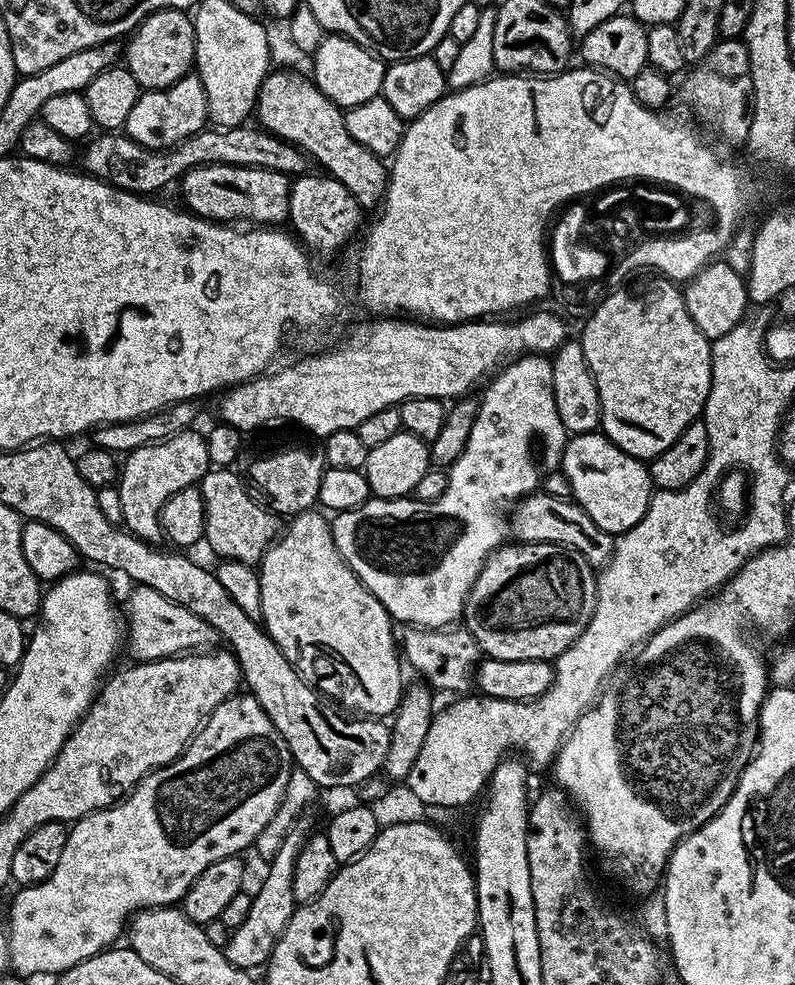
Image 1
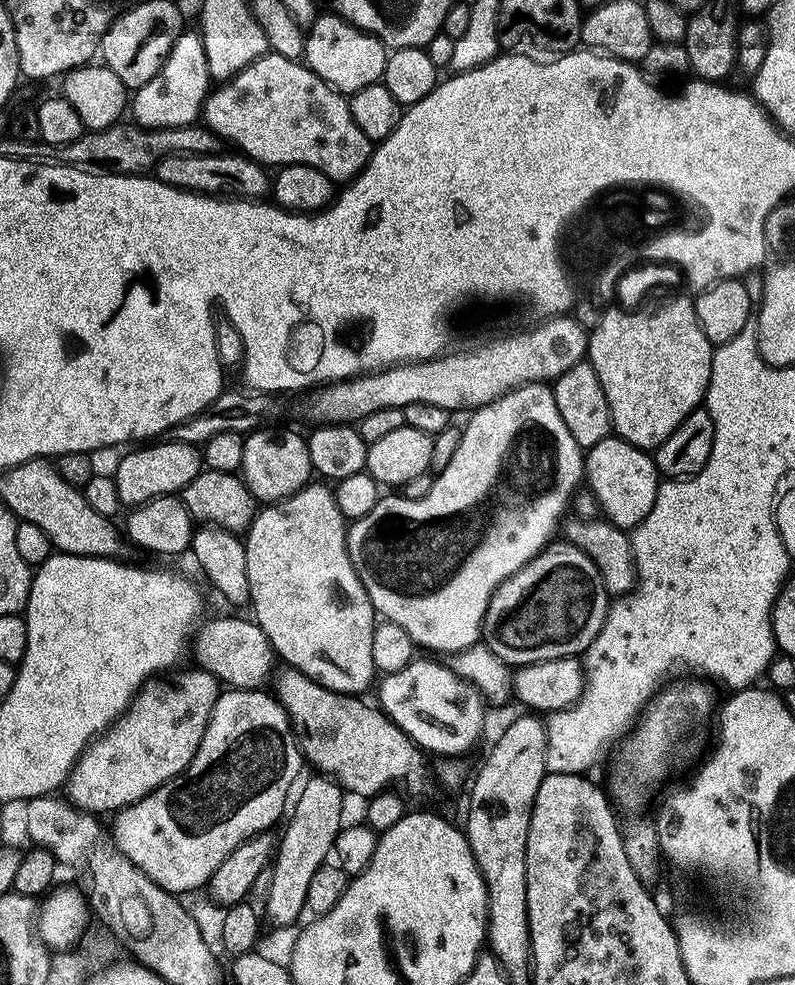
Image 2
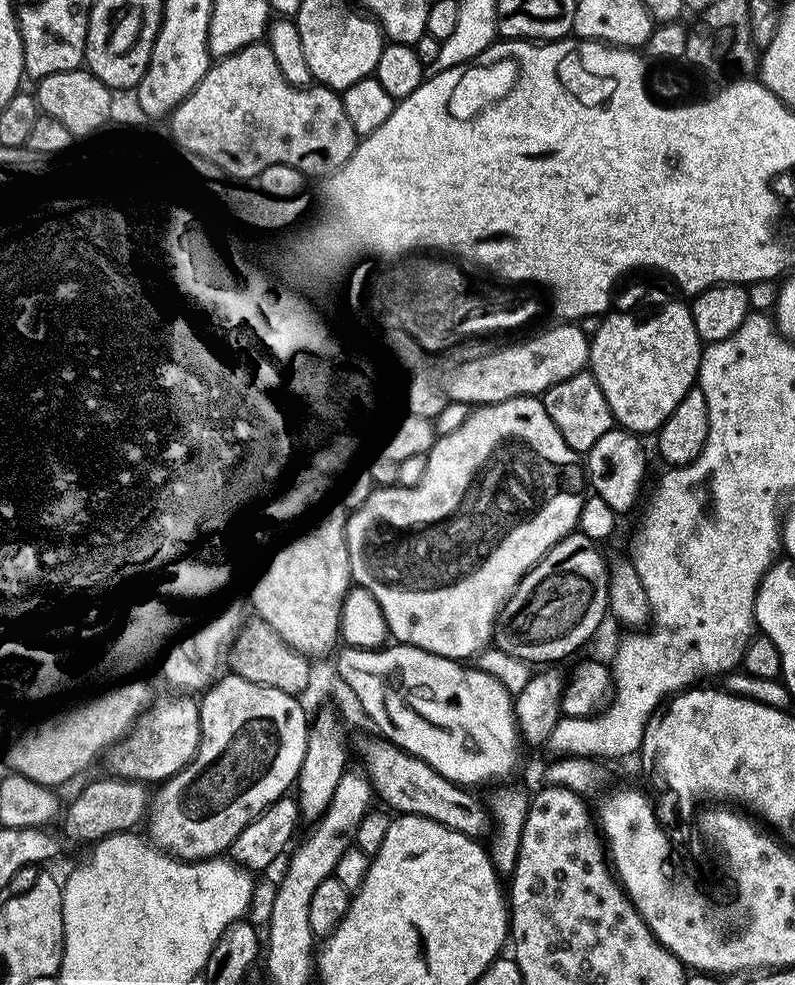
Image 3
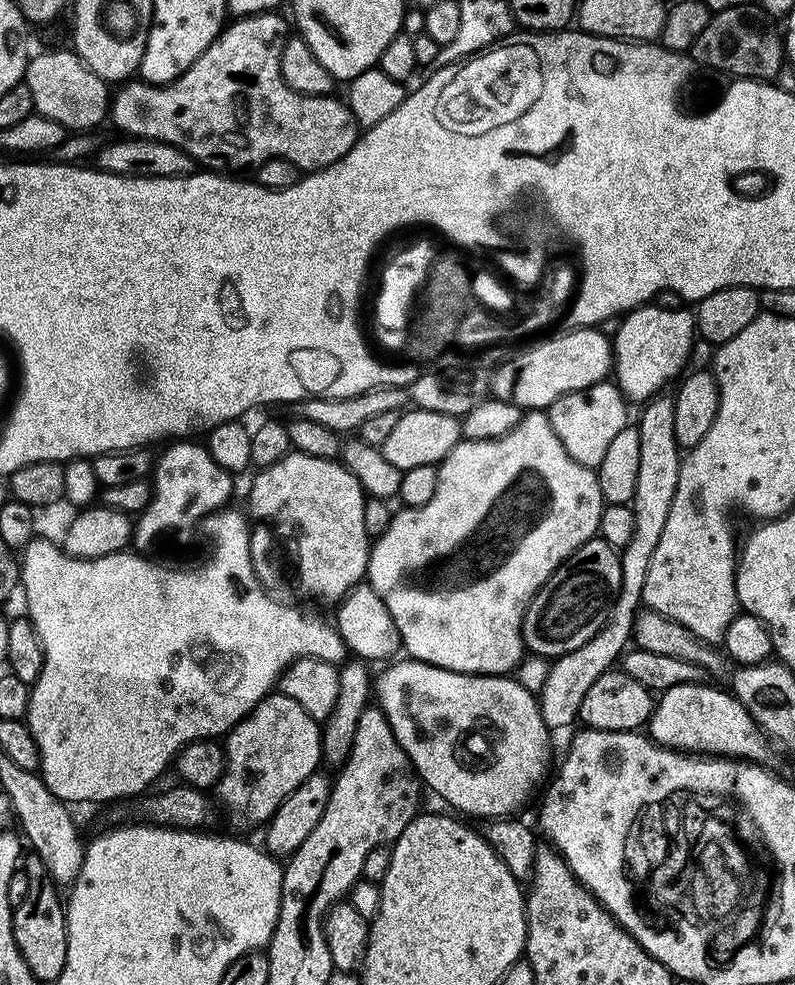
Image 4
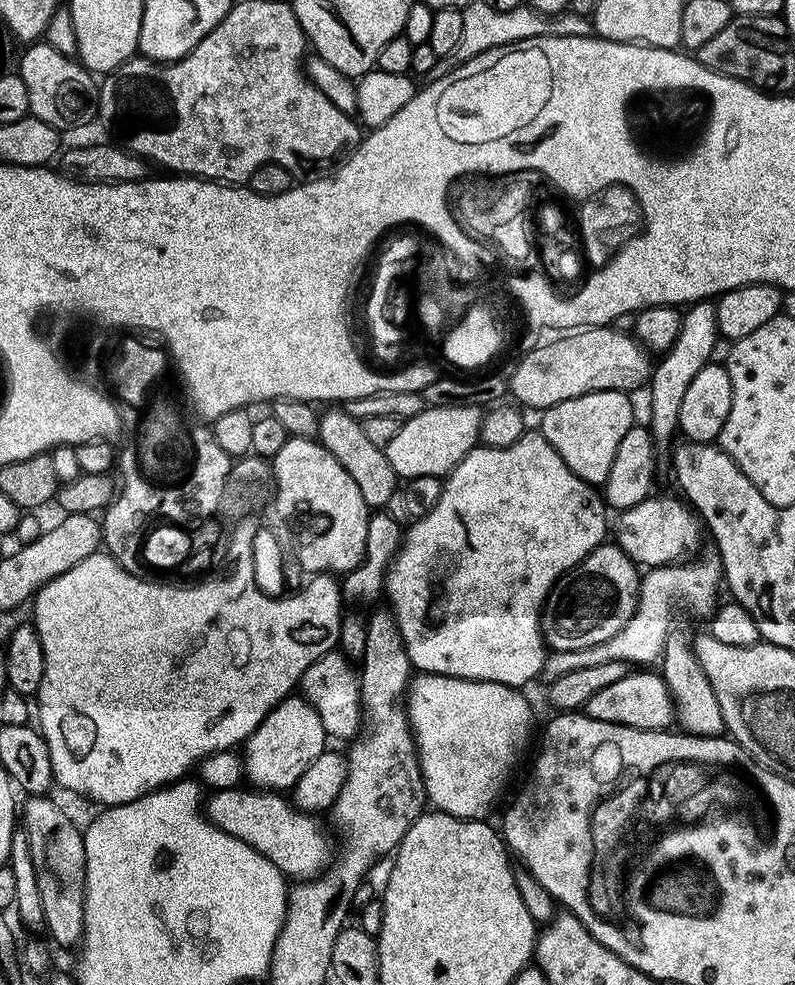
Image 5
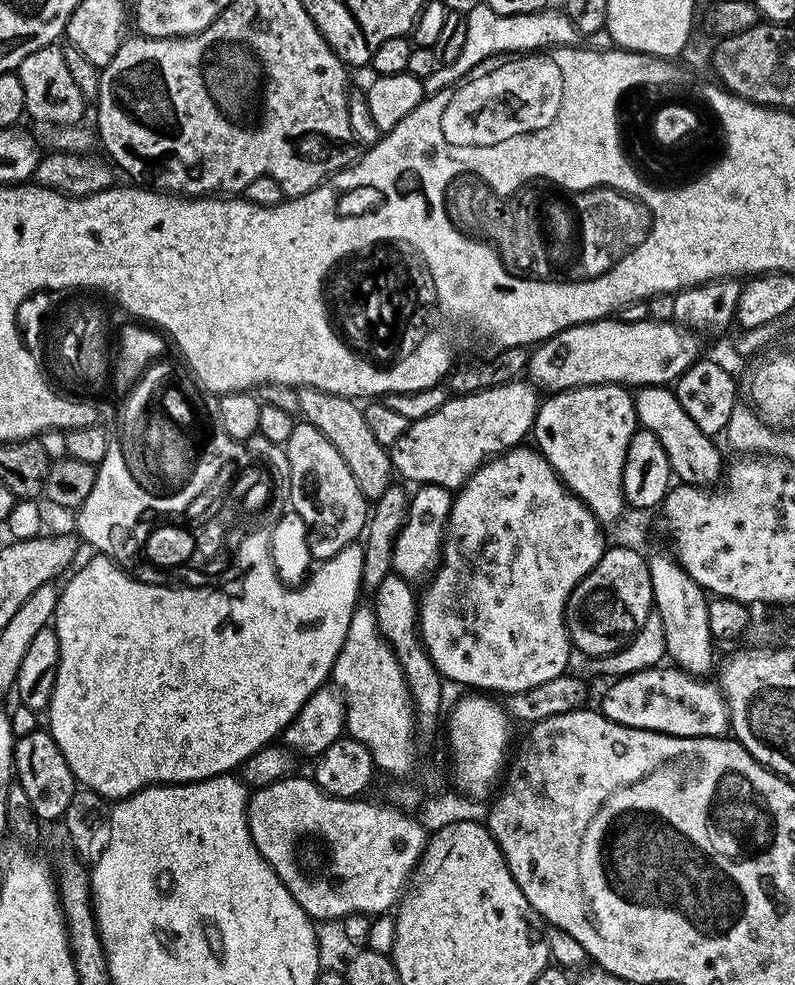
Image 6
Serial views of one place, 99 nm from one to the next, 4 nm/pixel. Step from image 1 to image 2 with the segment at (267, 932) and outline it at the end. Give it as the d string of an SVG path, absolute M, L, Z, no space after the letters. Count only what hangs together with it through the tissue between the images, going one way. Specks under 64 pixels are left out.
M312 774L308 781L303 781L304 789L296 800L296 809L287 817L288 825L284 828L284 837L278 840L274 863L270 868L272 881L268 884L268 901L263 911L266 920L284 928L292 924L300 915L305 915L310 890L310 878L333 855L336 847L336 835L340 833L339 814L343 791L334 779L323 774Z

